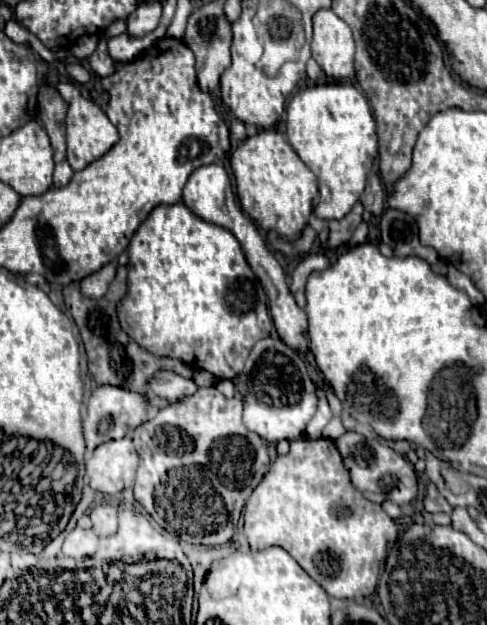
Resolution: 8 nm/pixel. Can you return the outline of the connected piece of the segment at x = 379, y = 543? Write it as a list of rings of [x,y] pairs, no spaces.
[[[303,440],[291,442],[291,450],[285,456],[277,456],[265,474],[263,482],[253,490],[243,512],[244,531],[253,550],[267,546],[285,548],[297,564],[325,588],[333,598],[367,598],[375,592],[381,562],[387,556],[387,530],[395,522],[383,512],[381,506],[363,498],[363,494],[351,486],[349,474],[343,466],[341,454],[333,440]]]

